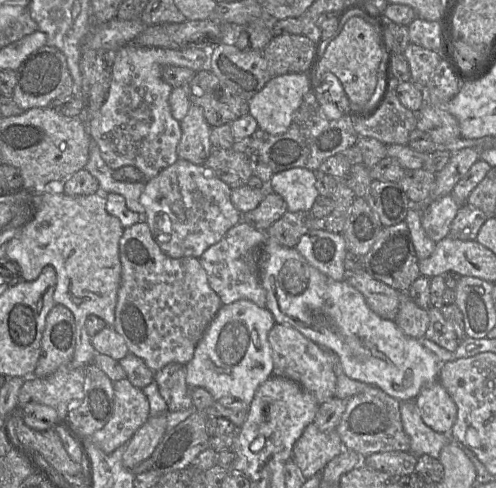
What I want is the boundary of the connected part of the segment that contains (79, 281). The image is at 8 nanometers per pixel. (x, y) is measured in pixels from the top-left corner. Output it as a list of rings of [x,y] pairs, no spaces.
[[[63,183],[53,189],[39,196],[33,219],[14,231],[14,239],[6,247],[6,257],[18,266],[19,278],[27,282],[36,280],[45,266],[55,268],[55,304],[67,307],[75,318],[76,347],[71,364],[85,369],[97,354],[86,330],[87,317],[96,315],[114,328],[122,275],[119,242],[125,228],[107,212],[105,194],[69,196],[63,193]]]

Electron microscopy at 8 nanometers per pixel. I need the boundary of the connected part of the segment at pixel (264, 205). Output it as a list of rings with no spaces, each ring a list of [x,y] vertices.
[[[267,191],[264,199],[254,210],[242,214],[242,221],[255,229],[267,231],[287,211],[284,199],[274,192]]]

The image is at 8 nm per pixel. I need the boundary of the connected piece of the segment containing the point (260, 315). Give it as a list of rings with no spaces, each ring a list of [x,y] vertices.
[[[238,300],[222,305],[197,344],[192,360],[186,364],[188,386],[205,388],[215,402],[222,397],[234,397],[250,406],[258,387],[273,375],[268,333],[275,323],[272,313],[266,307],[259,307],[249,300]]]

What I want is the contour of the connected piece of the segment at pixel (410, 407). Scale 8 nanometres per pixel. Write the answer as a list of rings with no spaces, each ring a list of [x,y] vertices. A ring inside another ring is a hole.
[[[414,401],[401,402],[400,412],[404,432],[410,439],[410,453],[417,458],[426,454],[438,459],[442,448],[450,442],[450,435],[428,427]]]

